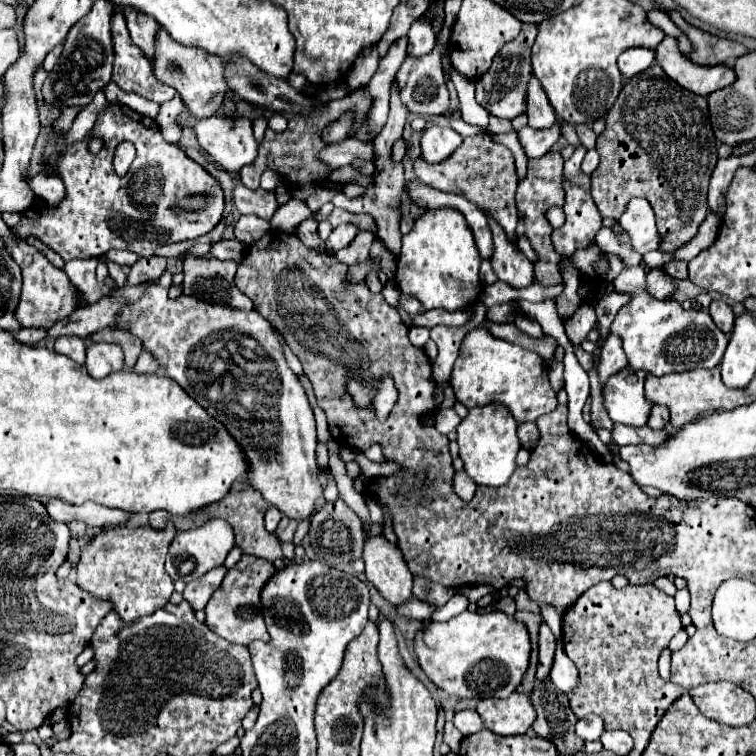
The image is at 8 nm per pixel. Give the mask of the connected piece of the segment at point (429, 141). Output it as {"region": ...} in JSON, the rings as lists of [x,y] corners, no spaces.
{"region":[[[432,125],[422,131],[422,157],[428,163],[440,163],[450,157],[454,149],[460,147],[460,143],[462,137],[454,129]]]}

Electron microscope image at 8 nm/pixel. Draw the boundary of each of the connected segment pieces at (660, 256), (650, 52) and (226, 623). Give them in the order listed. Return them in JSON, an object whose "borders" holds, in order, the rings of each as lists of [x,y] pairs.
{"borders":[[[[650,251],[650,253],[646,253],[644,255],[644,261],[646,261],[646,265],[650,265],[650,267],[662,267],[664,263],[668,263],[672,259],[672,253],[664,253],[664,251]]],[[[634,47],[634,49],[624,51],[618,57],[618,69],[620,69],[622,77],[634,77],[636,73],[642,73],[644,69],[648,69],[654,61],[656,61],[654,49]]],[[[242,555],[242,559],[224,577],[220,589],[208,601],[206,625],[222,639],[236,645],[250,645],[254,639],[262,639],[268,643],[268,631],[260,605],[260,589],[264,587],[264,581],[272,577],[272,573],[276,573],[276,567],[270,561],[264,561],[262,557]]]]}

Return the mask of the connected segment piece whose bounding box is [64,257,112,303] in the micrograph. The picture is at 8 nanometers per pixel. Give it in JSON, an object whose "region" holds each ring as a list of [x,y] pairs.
{"region":[[[72,259],[64,265],[64,271],[68,275],[68,279],[72,279],[72,283],[84,293],[88,303],[96,303],[100,297],[108,295],[112,289],[104,283],[100,283],[96,279],[96,265],[98,259]]]}

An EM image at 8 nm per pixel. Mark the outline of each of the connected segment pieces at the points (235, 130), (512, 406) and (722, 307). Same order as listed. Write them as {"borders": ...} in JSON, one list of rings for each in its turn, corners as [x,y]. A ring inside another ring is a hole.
{"borders":[[[[214,115],[210,119],[180,117],[180,123],[184,123],[184,127],[194,127],[196,139],[202,145],[202,149],[208,151],[208,155],[228,173],[238,173],[244,165],[250,165],[256,159],[258,143],[252,135],[252,121],[246,117],[236,117],[236,119],[226,119],[220,115]]],[[[484,325],[470,331],[460,347],[460,355],[450,375],[450,385],[454,389],[456,401],[472,409],[488,403],[504,403],[518,423],[536,421],[540,415],[556,409],[556,391],[548,381],[548,363],[520,345],[500,341],[484,329]]],[[[712,301],[710,303],[710,315],[714,319],[714,323],[728,335],[734,327],[734,313],[732,307],[726,301]]]]}

